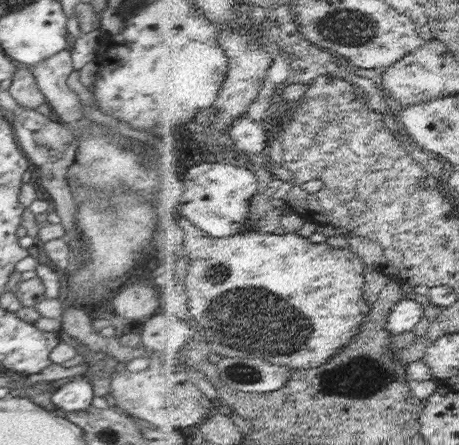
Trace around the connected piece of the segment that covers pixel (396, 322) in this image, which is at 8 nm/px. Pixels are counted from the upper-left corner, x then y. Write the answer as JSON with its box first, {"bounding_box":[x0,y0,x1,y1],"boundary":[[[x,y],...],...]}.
{"bounding_box":[387,298,425,336],"boundary":[[[411,298],[401,299],[389,313],[387,330],[393,336],[417,329],[417,325],[424,319],[425,306]]]}

